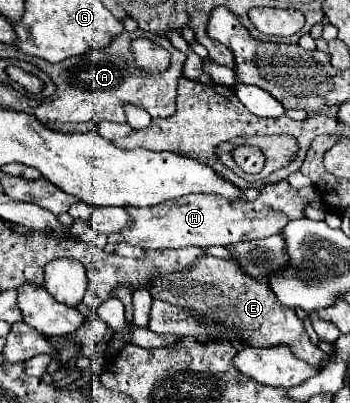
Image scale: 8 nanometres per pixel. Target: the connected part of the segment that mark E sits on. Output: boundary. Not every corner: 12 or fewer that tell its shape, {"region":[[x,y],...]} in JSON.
{"region":[[202,256],[156,278],[244,346],[288,346],[322,370],[304,320],[232,260]]}

